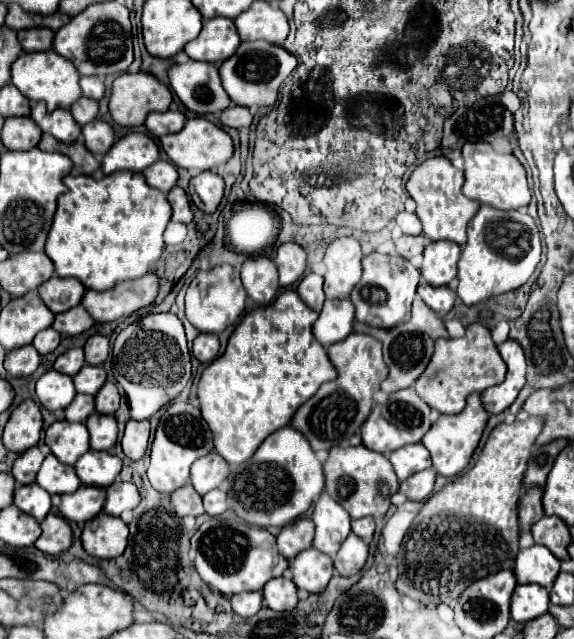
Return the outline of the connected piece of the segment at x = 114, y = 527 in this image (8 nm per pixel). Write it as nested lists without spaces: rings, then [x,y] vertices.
[[[106,512],[88,520],[82,530],[84,550],[94,558],[116,558],[124,552],[128,540],[128,526]]]

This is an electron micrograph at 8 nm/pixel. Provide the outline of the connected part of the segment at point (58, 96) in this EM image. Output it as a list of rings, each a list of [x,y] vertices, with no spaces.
[[[54,50],[46,52],[22,52],[16,62],[12,64],[12,84],[28,98],[28,100],[42,100],[48,106],[48,112],[56,108],[70,108],[82,96],[80,90],[80,74],[76,74],[76,66],[68,62],[68,58],[56,54]]]

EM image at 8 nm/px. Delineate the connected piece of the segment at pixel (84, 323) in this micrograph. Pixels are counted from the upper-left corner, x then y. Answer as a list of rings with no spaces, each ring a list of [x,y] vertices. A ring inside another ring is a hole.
[[[74,306],[72,310],[66,310],[62,314],[56,314],[56,320],[52,328],[64,336],[76,336],[86,332],[94,324],[92,316],[84,310],[84,306]]]

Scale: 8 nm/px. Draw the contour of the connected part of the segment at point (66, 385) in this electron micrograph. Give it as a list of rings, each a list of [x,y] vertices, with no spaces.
[[[48,370],[36,382],[36,396],[46,410],[54,412],[58,408],[66,408],[74,400],[76,390],[70,376],[64,376],[56,370]]]

